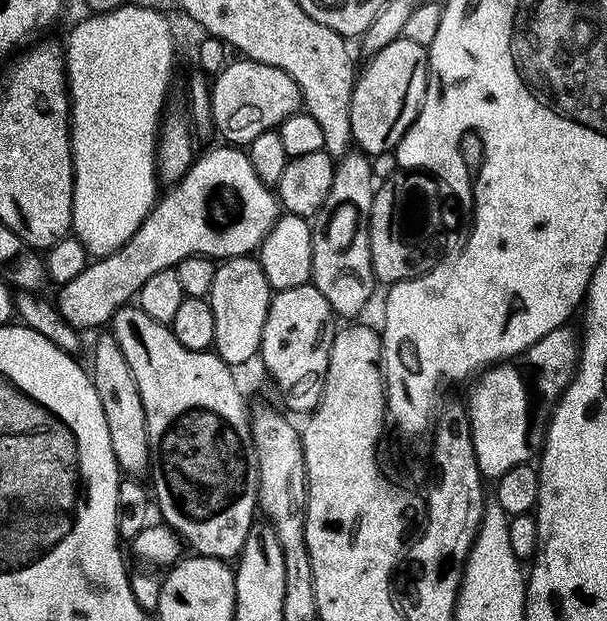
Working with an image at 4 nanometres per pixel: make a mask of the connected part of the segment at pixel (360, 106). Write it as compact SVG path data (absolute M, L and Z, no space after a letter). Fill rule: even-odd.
M400 38L398 40L394 40L393 42L389 42L387 45L385 45L384 48L378 49L374 53L375 61L372 62L371 65L368 66L367 69L362 69L361 72L361 79L356 83L355 86L355 93L353 94L353 98L351 99L351 138L352 141L368 157L375 157L382 152L390 152L394 150L396 146L399 145L401 142L401 138L406 134L409 129L411 129L411 124L415 121L417 118L417 114L419 113L419 108L423 104L423 95L425 94L425 90L427 89L427 48L423 47L421 45L418 45L417 42L409 41L404 38Z

